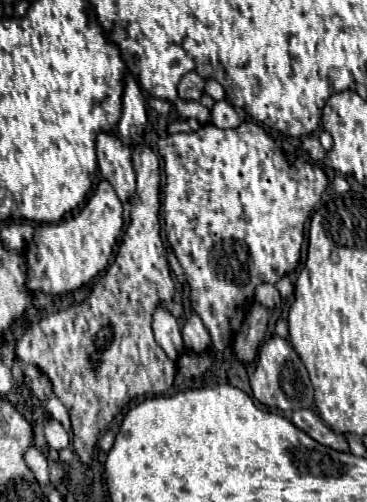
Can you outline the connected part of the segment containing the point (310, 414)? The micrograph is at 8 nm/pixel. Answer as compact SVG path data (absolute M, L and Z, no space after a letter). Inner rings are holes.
M303 408L303 410L293 412L291 422L293 422L299 430L303 430L305 434L309 434L313 440L317 440L319 444L329 446L329 448L333 448L333 450L347 452L347 440L345 440L345 436L335 434L331 428L327 428L327 426L323 424L323 420L321 420L313 410Z

